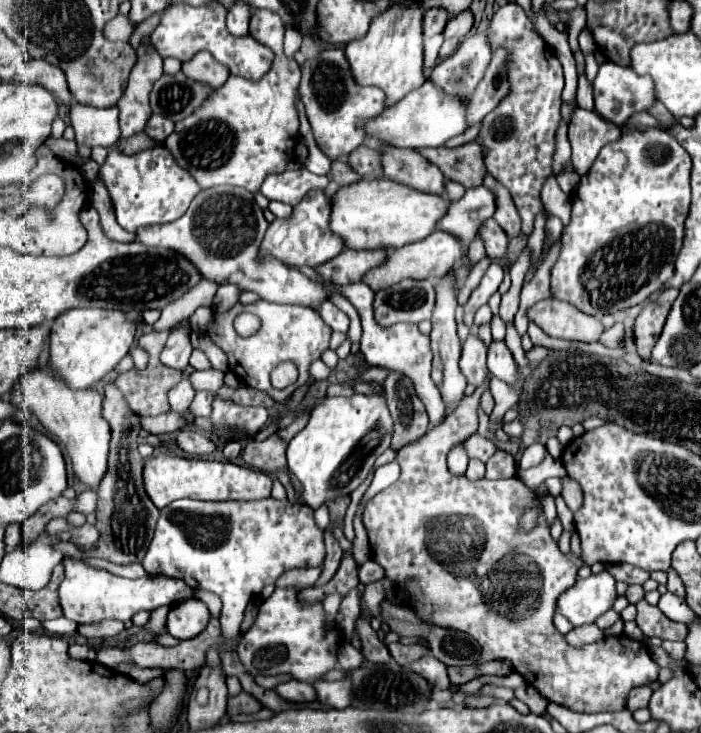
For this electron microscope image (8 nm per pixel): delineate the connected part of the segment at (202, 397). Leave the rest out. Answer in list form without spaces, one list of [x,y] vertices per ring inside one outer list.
[[[198,391],[194,401],[190,403],[188,411],[192,417],[208,417],[212,413],[212,399],[214,395],[208,393],[208,391]]]

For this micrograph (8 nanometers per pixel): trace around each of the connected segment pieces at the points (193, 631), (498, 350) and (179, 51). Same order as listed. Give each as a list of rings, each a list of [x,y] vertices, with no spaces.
[[[186,599],[170,609],[166,631],[172,637],[184,641],[198,635],[208,621],[210,621],[210,611],[200,599]]]
[[[492,341],[490,343],[488,369],[492,371],[492,375],[500,377],[506,383],[516,381],[516,363],[514,363],[514,357],[504,341]]]
[[[212,1],[210,5],[192,7],[192,5],[172,5],[166,7],[158,29],[150,35],[152,45],[158,49],[162,57],[174,57],[182,63],[190,61],[198,51],[210,51],[212,57],[228,67],[230,75],[242,75],[244,79],[258,81],[262,75],[266,75],[266,69],[270,69],[274,59],[274,53],[268,47],[262,47],[252,35],[244,37],[232,37],[226,31],[226,7],[218,1]]]

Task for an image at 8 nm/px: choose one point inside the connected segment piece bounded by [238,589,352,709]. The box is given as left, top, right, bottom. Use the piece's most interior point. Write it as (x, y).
(287, 637)

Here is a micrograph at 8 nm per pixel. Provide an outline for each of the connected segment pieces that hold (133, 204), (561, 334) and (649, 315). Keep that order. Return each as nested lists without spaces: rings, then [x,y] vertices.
[[[112,149],[100,167],[100,179],[108,189],[118,223],[134,233],[142,225],[170,223],[186,213],[190,201],[198,195],[200,187],[192,175],[178,167],[172,155],[156,155],[160,151],[144,151],[136,155],[124,155]]]
[[[558,299],[538,301],[528,311],[528,317],[538,327],[542,327],[542,331],[548,333],[550,337],[558,337],[566,341],[592,343],[592,341],[598,341],[604,331],[604,325],[600,323],[600,319],[586,315],[578,311],[574,305]]]
[[[674,287],[660,291],[660,295],[652,303],[648,303],[640,311],[640,315],[636,317],[636,321],[634,321],[634,341],[636,341],[638,355],[642,359],[650,357],[650,351],[652,351],[654,343],[658,341],[658,335],[662,333],[662,327],[666,323],[668,311],[670,311],[676,295],[678,295],[678,289],[674,289]]]

